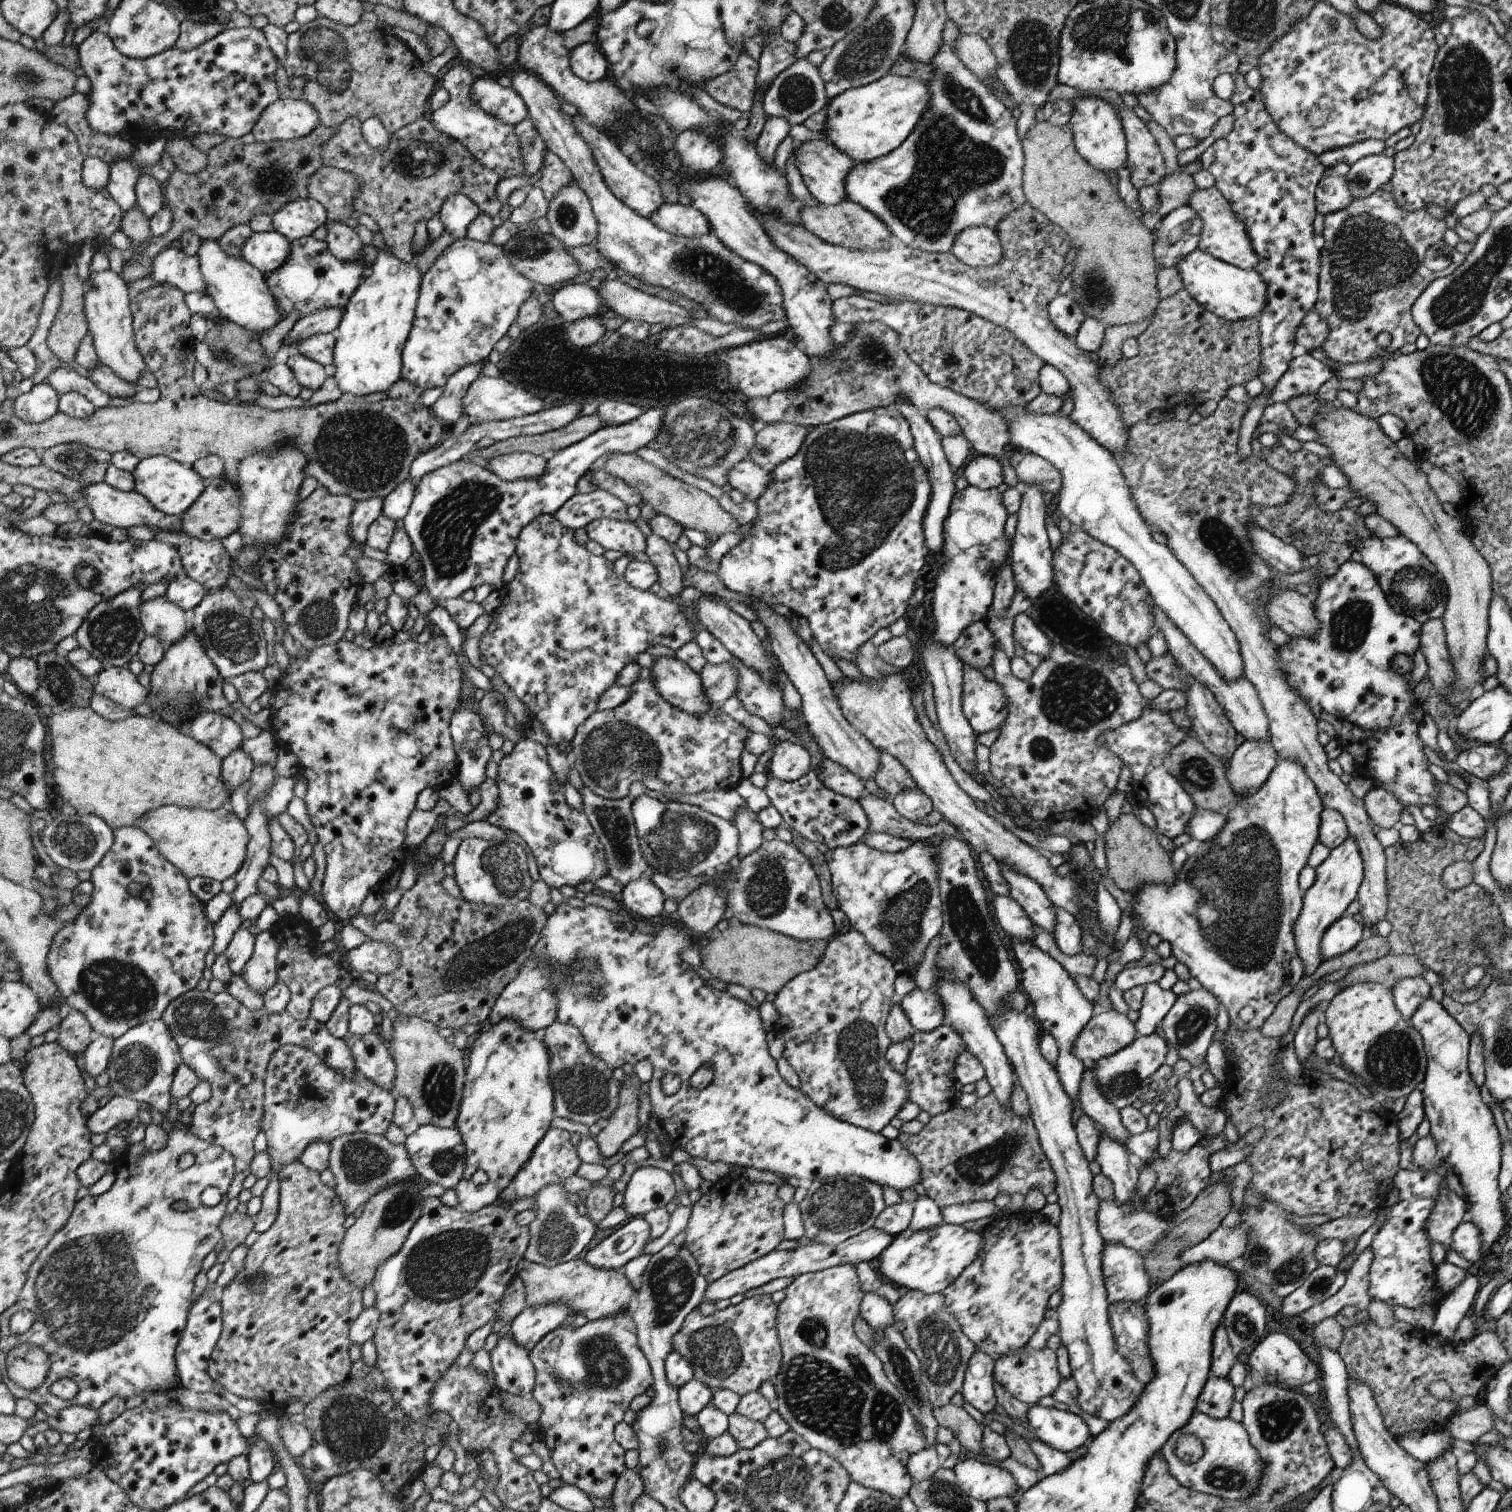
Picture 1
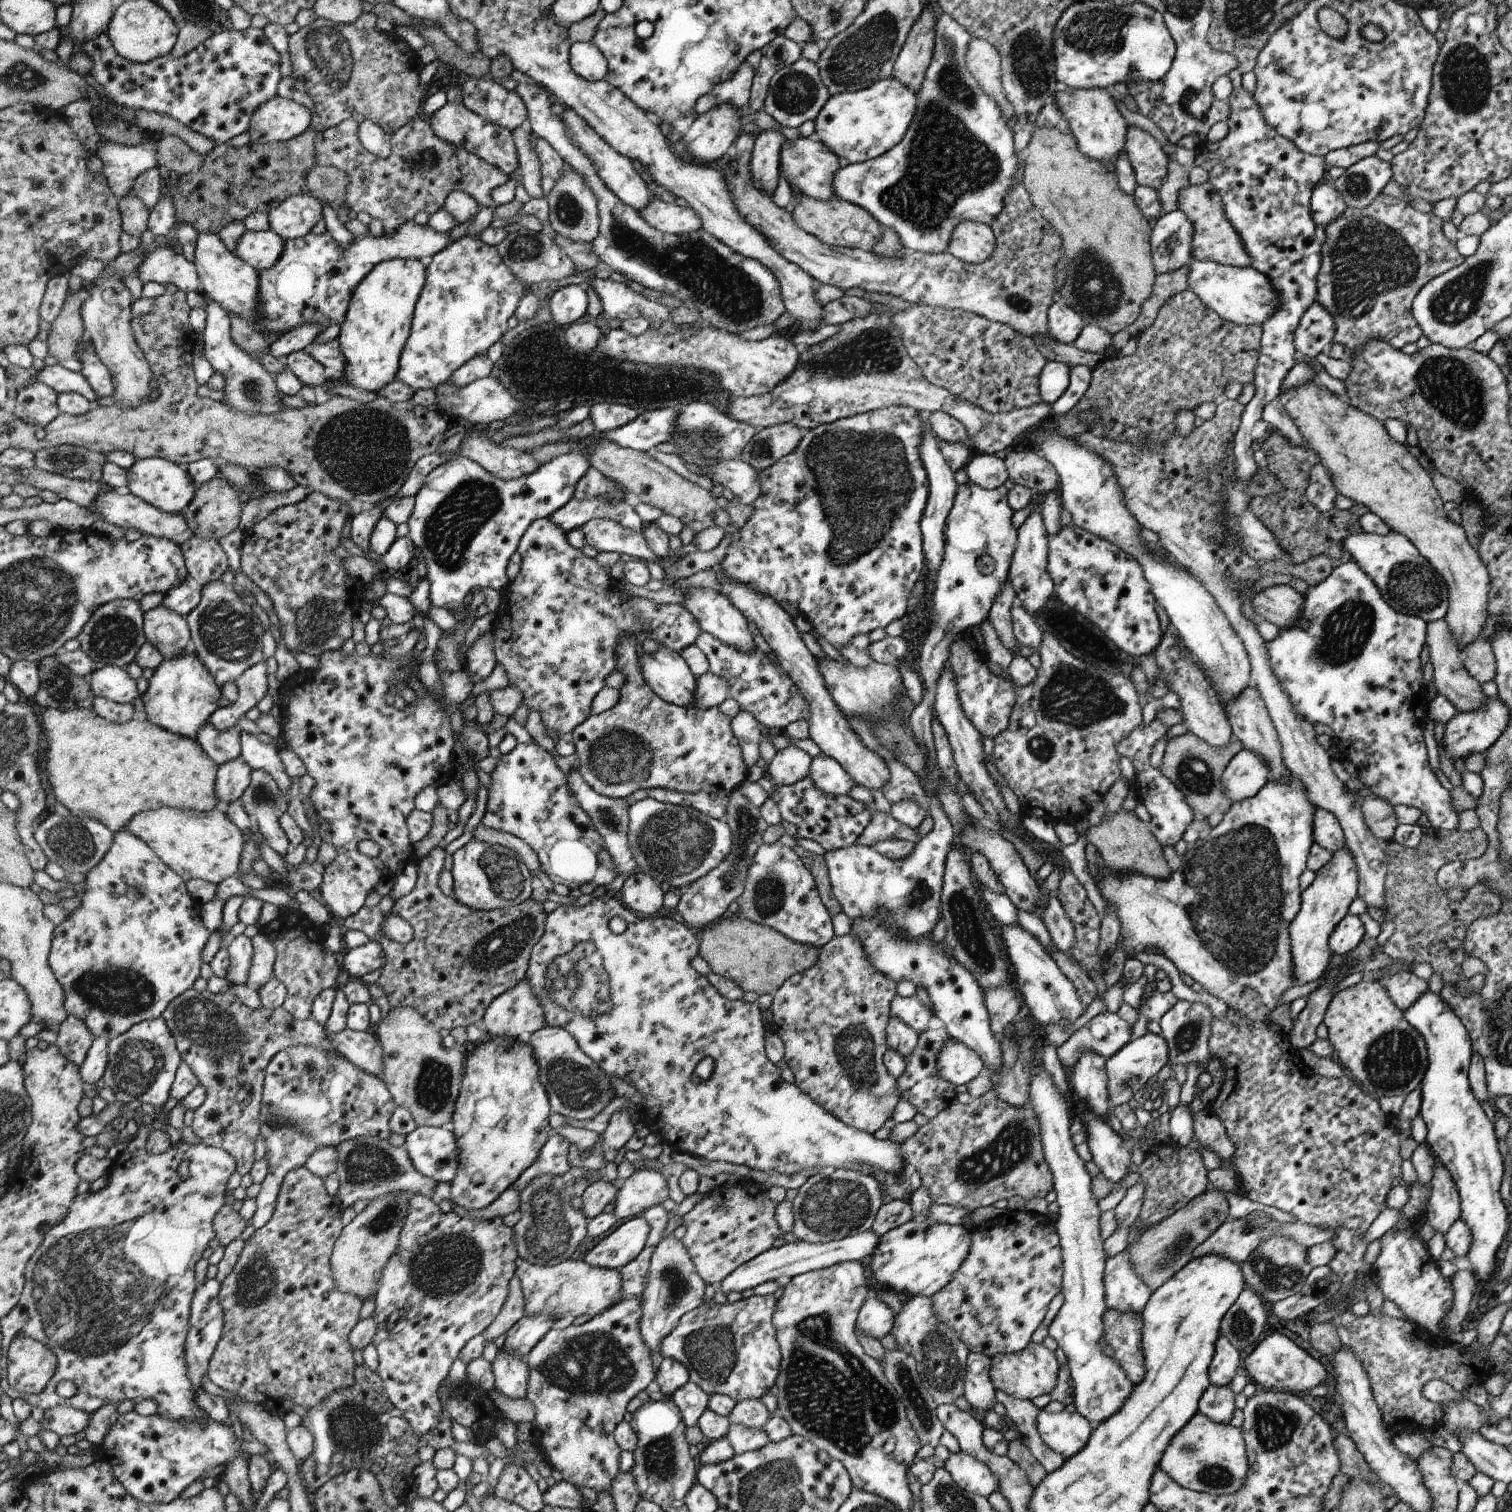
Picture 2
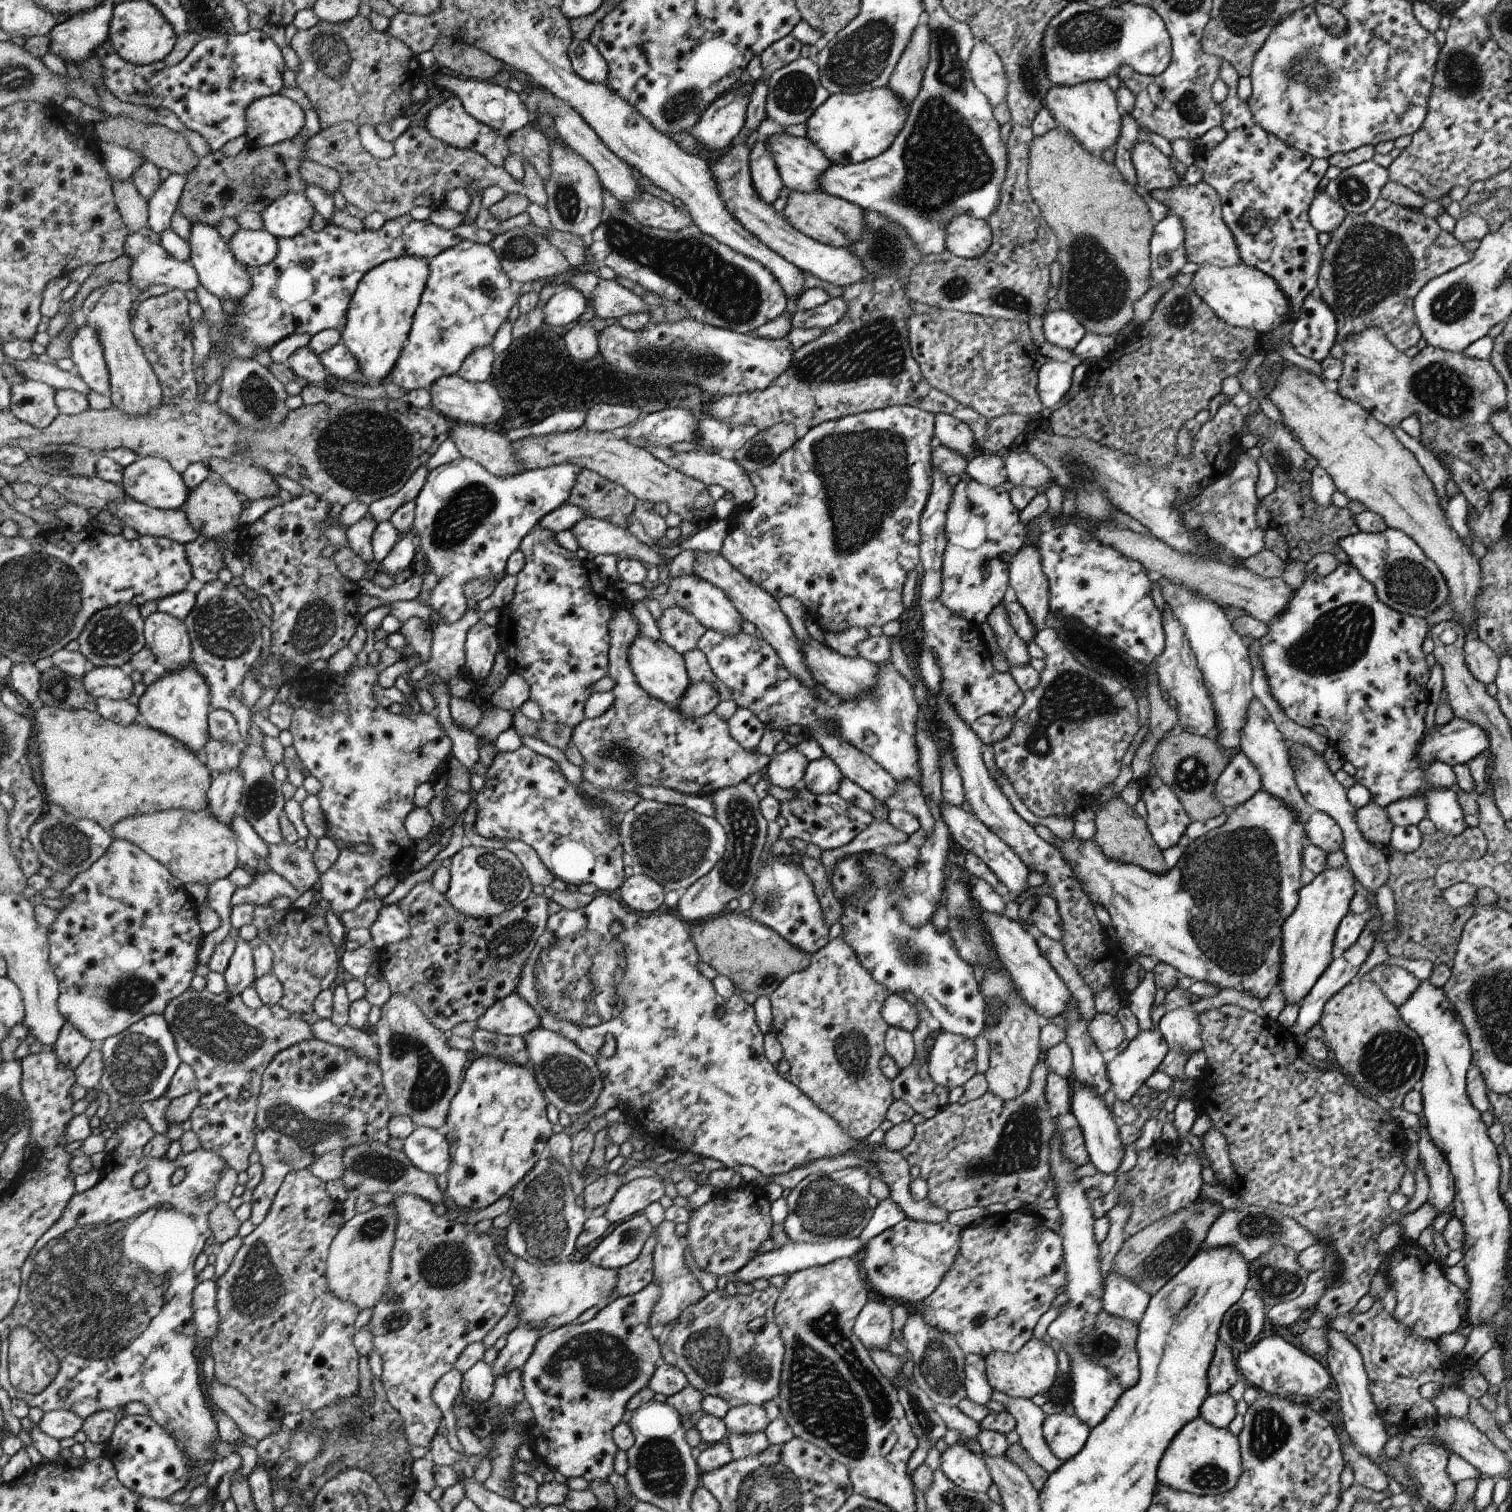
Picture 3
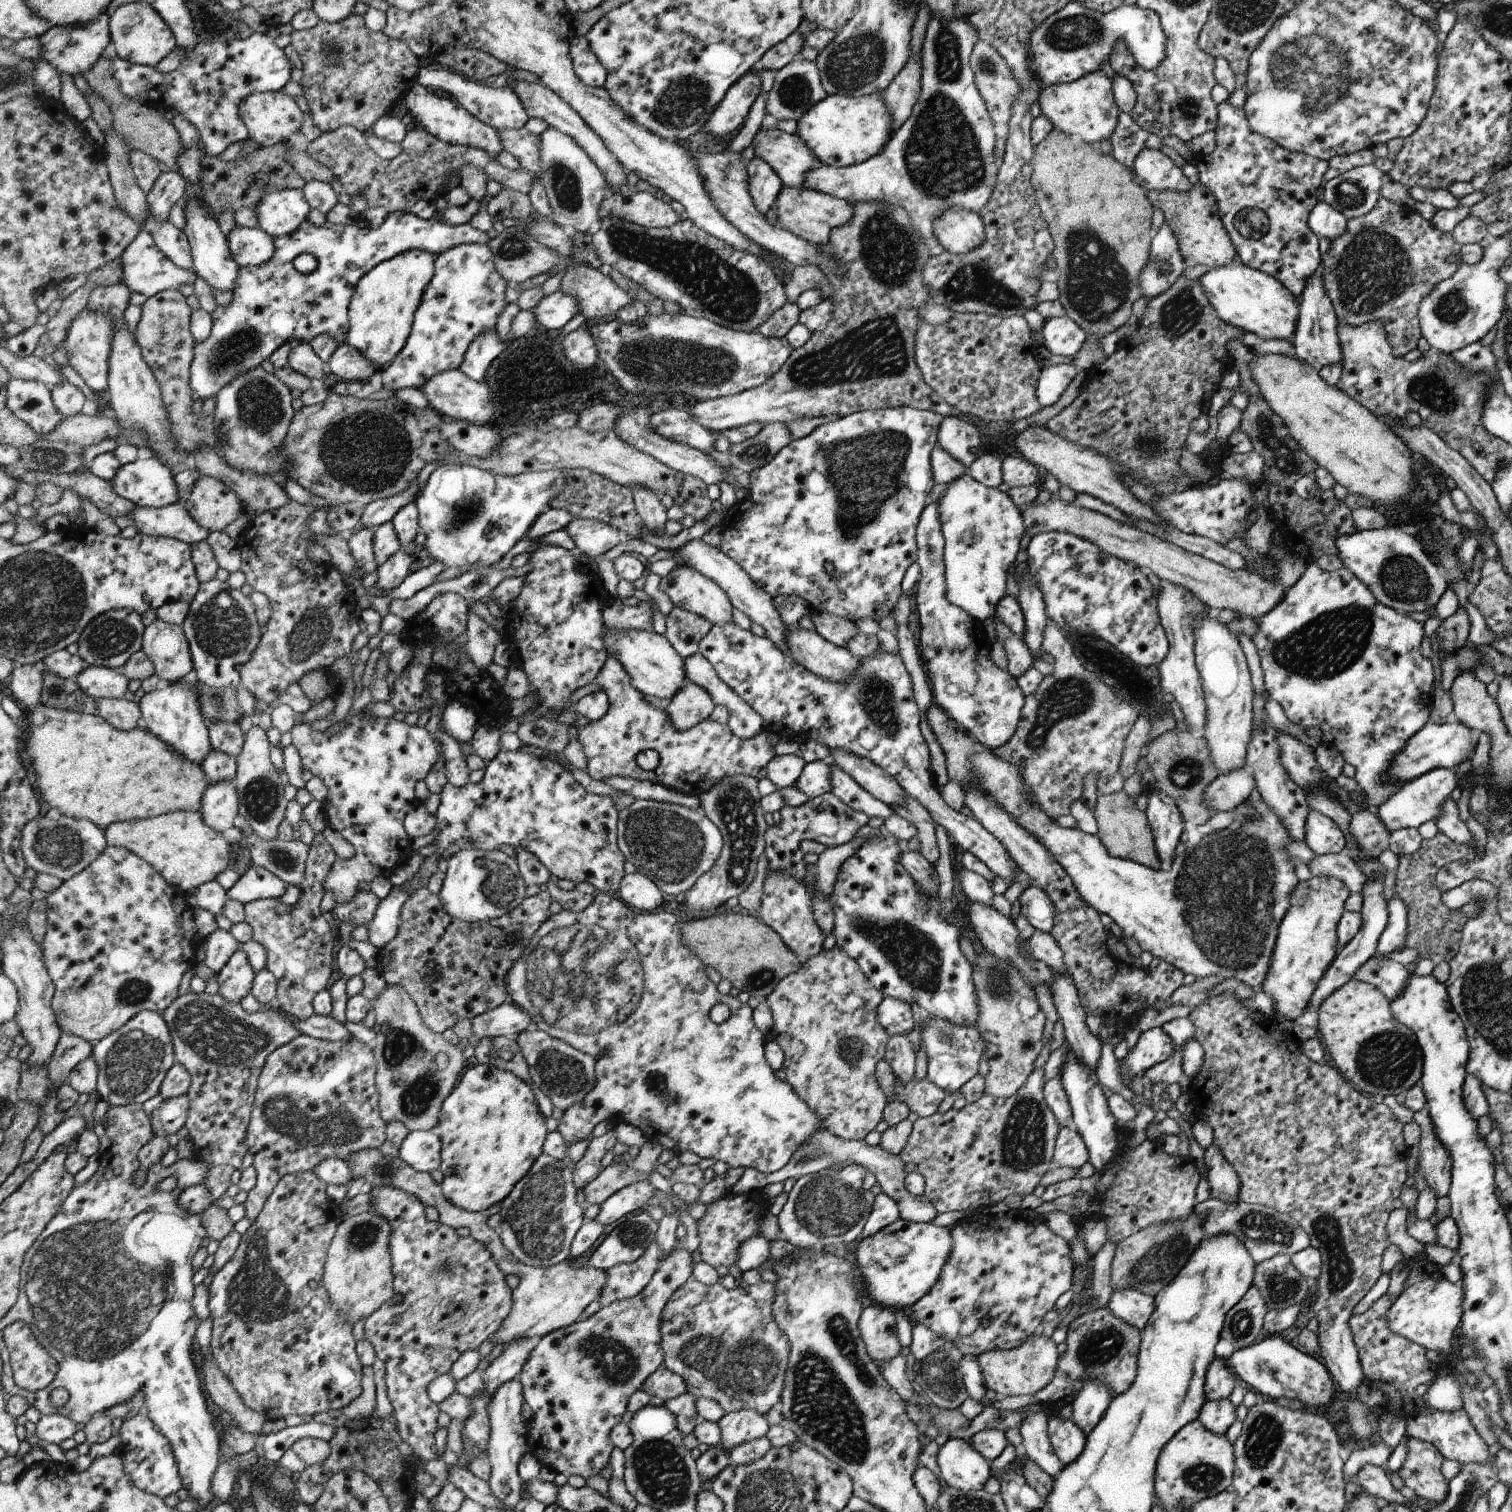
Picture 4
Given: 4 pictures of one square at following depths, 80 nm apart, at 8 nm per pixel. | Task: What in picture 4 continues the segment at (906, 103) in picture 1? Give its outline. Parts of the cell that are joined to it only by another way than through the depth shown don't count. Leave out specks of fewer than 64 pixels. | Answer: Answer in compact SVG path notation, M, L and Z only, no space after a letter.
M851 94L828 95L797 120L797 135L806 142L820 163L847 167L866 162L890 142L894 117L884 102L883 94L854 97Z

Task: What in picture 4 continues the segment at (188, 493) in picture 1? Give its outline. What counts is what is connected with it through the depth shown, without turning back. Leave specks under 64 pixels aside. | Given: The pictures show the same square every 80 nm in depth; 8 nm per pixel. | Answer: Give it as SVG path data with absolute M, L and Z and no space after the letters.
M156 456L120 465L108 482L118 496L138 507L167 507L179 500L176 478Z

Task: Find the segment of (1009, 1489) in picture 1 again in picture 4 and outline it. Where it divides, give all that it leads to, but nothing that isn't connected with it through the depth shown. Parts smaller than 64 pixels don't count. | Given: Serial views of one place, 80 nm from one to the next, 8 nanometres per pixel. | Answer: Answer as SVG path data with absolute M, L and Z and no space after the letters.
M949 1438L939 1448L937 1463L942 1483L967 1493L984 1489L992 1475L990 1462L964 1439Z

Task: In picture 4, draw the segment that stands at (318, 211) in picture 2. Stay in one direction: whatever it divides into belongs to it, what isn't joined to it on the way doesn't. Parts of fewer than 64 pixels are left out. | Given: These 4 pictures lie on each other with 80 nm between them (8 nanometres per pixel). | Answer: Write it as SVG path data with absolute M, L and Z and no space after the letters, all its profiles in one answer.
M302 189L274 191L254 210L257 227L273 238L294 233L307 220L310 207Z

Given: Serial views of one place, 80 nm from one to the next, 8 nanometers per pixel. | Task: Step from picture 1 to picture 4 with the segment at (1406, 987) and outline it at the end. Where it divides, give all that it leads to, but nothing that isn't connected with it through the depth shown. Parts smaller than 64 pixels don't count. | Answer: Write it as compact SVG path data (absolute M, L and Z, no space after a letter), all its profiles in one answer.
M1372 955L1358 970L1353 978L1373 984L1391 1001L1403 993L1411 974L1402 964L1384 955Z

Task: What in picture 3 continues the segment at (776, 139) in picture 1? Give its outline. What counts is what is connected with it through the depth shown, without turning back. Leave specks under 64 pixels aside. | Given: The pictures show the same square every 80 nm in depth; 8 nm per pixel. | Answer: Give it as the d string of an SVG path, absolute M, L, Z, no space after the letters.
M767 138L758 140L749 154L751 179L757 195L766 204L772 205L782 192L783 180L776 168L775 160L770 156L769 150L765 146L766 143Z

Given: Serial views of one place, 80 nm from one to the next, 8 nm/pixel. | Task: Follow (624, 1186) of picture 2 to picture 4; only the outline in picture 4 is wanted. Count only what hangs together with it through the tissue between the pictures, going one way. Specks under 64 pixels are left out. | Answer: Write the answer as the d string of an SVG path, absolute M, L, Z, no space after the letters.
M649 1180L628 1185L607 1198L599 1206L600 1212L593 1220L599 1222L602 1226L608 1226L608 1224L616 1222L618 1218L622 1218L622 1216L626 1216L634 1210L645 1208L647 1200L655 1196L655 1191L656 1188Z

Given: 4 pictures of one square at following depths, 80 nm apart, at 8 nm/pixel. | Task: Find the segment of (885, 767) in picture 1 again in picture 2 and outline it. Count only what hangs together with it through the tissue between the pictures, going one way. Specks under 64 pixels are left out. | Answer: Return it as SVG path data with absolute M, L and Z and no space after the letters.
M898 760L888 761L886 764L889 766L891 776L883 788L886 800L891 805L905 800L912 800L918 803L918 806L923 807L928 815L930 799L915 772Z

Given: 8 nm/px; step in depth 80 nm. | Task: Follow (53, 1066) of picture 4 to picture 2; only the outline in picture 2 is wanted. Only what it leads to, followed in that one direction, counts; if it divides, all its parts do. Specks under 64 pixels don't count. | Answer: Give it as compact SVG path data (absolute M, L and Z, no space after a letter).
M67 1015L67 1019L56 1029L56 1032L57 1041L54 1044L60 1052L74 1064L82 1064L93 1043L93 1034L83 1021L74 1015Z

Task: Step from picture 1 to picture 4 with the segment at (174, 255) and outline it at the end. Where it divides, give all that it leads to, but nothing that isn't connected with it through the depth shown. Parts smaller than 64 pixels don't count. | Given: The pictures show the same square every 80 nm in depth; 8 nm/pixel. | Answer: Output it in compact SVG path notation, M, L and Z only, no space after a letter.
M145 230L138 232L138 236L126 246L118 260L121 261L122 266L120 283L131 288L133 293L142 293L147 298L166 289L177 289L180 284L194 283L198 278L196 272L180 268L164 255L151 233Z

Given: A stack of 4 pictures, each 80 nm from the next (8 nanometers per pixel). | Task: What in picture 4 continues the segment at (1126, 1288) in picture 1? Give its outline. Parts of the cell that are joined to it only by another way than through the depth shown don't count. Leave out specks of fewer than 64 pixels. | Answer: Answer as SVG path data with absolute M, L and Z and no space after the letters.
M1114 1289L1107 1307L1114 1316L1142 1332L1153 1312L1154 1297L1134 1289Z

